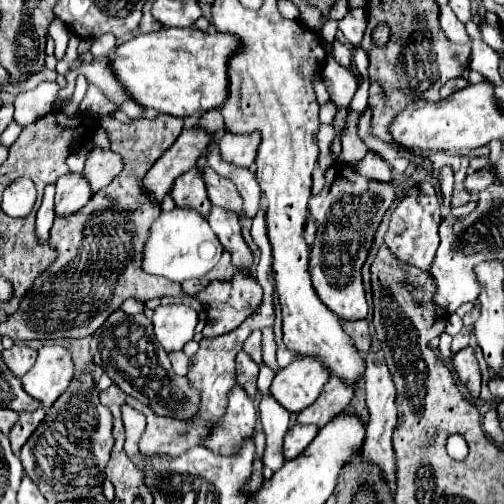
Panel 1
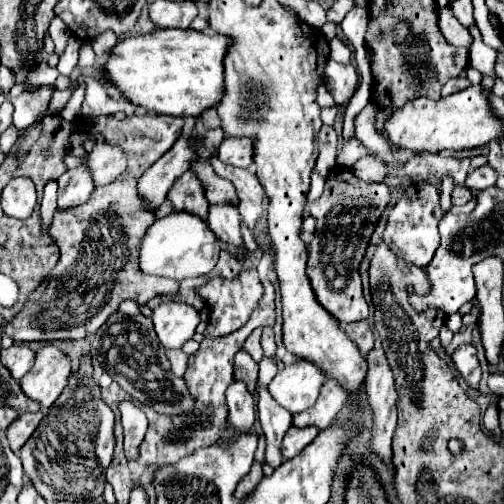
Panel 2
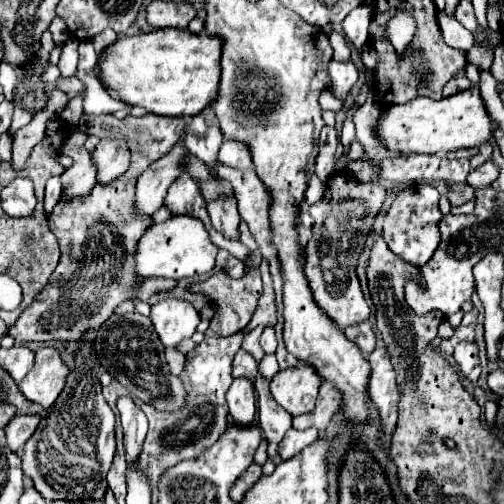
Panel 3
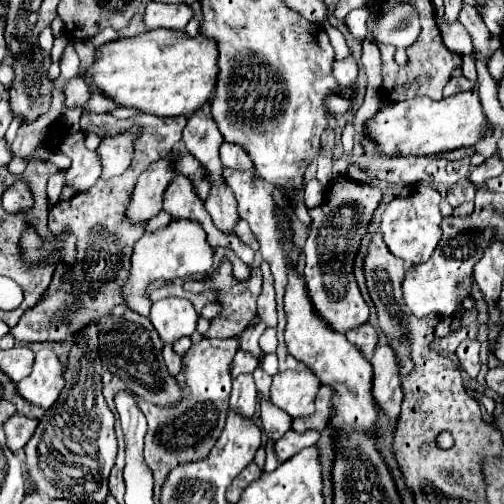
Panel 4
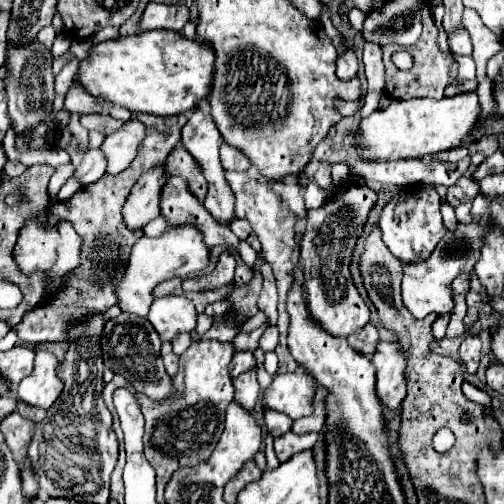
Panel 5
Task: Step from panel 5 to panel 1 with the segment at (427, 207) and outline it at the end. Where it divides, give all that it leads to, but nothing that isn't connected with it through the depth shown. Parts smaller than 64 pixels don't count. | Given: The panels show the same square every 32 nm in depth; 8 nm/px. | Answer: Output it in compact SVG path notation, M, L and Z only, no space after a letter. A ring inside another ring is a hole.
M420 182L410 192L402 198L402 202L396 206L392 218L390 218L390 228L386 232L386 246L392 250L392 254L402 260L408 266L416 266L424 272L430 272L432 262L436 258L438 250L438 226L442 220L440 212L440 202L436 200L436 190L430 182Z

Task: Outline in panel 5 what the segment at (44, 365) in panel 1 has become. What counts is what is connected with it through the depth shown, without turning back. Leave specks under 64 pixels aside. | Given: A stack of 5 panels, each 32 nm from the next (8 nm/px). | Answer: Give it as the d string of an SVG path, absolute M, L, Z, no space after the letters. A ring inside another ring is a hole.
M38 350L32 374L18 384L18 398L30 406L48 410L64 388L64 382L58 378L58 364L50 350Z

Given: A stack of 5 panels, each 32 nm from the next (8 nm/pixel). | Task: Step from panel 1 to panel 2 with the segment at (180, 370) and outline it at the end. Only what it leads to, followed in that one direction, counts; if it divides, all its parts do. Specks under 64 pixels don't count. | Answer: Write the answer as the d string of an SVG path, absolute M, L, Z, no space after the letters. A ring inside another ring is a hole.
M176 350L176 352L166 352L170 364L172 364L172 372L176 376L184 376L186 368L188 368L188 356L182 352L182 350Z

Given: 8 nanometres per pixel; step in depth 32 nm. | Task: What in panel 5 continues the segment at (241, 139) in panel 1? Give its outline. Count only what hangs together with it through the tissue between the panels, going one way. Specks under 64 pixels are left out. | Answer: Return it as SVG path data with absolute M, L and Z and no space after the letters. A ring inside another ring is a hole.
M230 144L220 146L220 160L222 160L224 170L234 170L234 172L244 172L252 166L248 156L244 156L238 148L234 148Z

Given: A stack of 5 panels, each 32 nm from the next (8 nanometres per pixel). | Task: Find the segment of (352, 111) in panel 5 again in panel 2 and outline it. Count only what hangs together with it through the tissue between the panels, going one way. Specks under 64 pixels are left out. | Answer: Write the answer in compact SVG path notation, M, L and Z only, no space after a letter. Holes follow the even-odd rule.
M324 84L320 85L317 89L317 102L321 108L339 107Z

